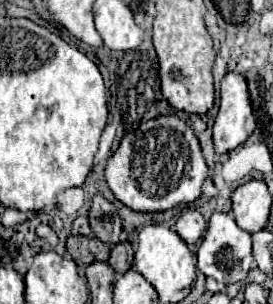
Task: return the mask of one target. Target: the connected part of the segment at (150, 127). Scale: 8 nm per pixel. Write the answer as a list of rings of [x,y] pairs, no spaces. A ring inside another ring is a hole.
[[[160,115],[144,121],[136,131],[120,139],[118,149],[104,169],[108,187],[126,207],[134,211],[166,211],[180,203],[194,203],[208,177],[198,137],[178,115]]]

